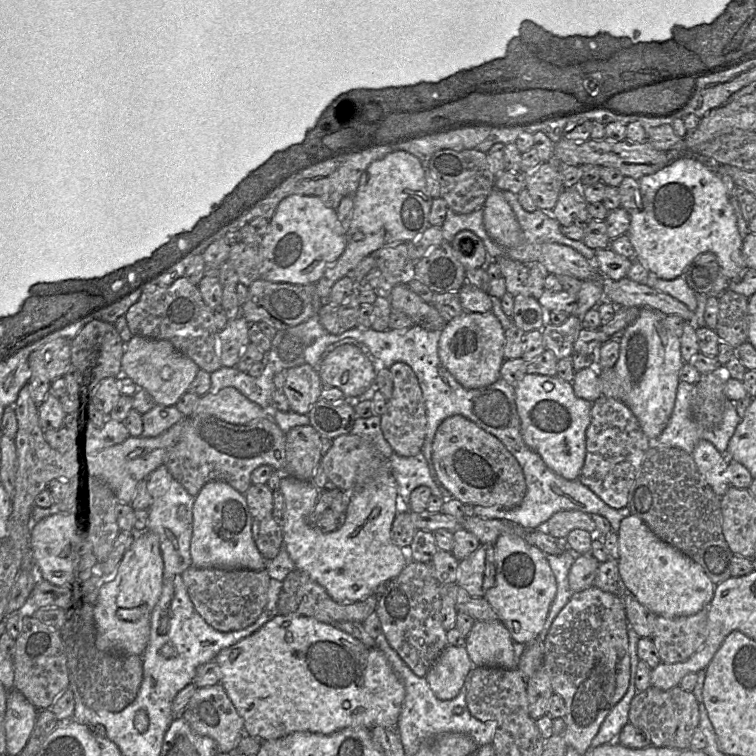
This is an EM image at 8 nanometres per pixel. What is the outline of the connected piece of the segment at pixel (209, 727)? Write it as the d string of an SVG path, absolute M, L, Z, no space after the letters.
M221 684L197 688L185 707L182 717L196 734L213 739L222 753L235 753L244 735L243 720Z

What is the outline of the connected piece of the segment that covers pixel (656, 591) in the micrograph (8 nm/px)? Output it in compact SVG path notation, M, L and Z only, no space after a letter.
M637 516L622 519L618 534L618 566L626 589L647 609L665 618L691 616L707 608L715 584L690 557L658 538Z

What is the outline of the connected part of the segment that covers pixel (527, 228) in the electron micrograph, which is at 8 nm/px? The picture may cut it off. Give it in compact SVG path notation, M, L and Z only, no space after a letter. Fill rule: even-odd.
M501 191L503 197L508 202L510 207L512 208L515 217L524 233L525 239L529 243L558 243L568 247L573 248L577 252L579 252L582 256L584 256L589 261L593 262L595 265L595 250L588 248L582 241L576 241L567 238L561 233L561 225L559 222L554 219L551 211L543 211L540 209L536 209L534 212L525 211L518 201L518 194L514 194L510 191Z

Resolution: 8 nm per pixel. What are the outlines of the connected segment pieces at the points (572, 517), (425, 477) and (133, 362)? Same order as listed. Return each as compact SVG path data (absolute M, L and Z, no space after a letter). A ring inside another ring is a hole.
M577 510L557 512L540 527L540 530L557 539L566 539L575 529L586 530L592 535L597 534L597 526L592 516Z
M422 452L412 457L403 457L393 453L389 459L392 465L392 475L397 482L396 506L398 513L410 510L410 495L419 486L427 486L433 496L442 497L440 489L430 475Z
M133 335L125 343L121 360L121 374L126 375L138 386L146 390L157 405L175 406L199 372L199 367L187 356L177 351L167 340Z

